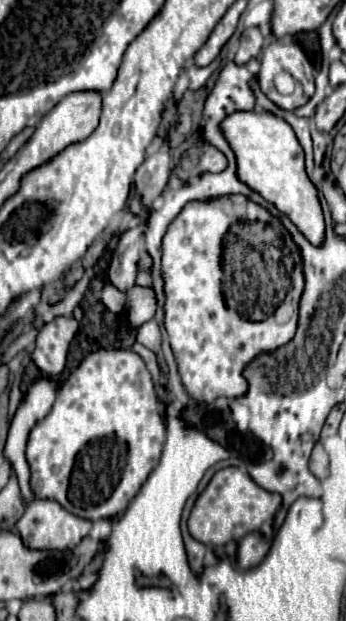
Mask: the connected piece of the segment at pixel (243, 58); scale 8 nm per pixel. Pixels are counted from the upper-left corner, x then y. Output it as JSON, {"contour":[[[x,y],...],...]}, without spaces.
{"contour":[[[246,29],[244,35],[242,35],[242,41],[240,41],[240,49],[234,57],[234,63],[238,65],[246,65],[250,59],[254,57],[260,57],[262,53],[262,43],[264,43],[264,37],[260,33],[260,29]]]}

